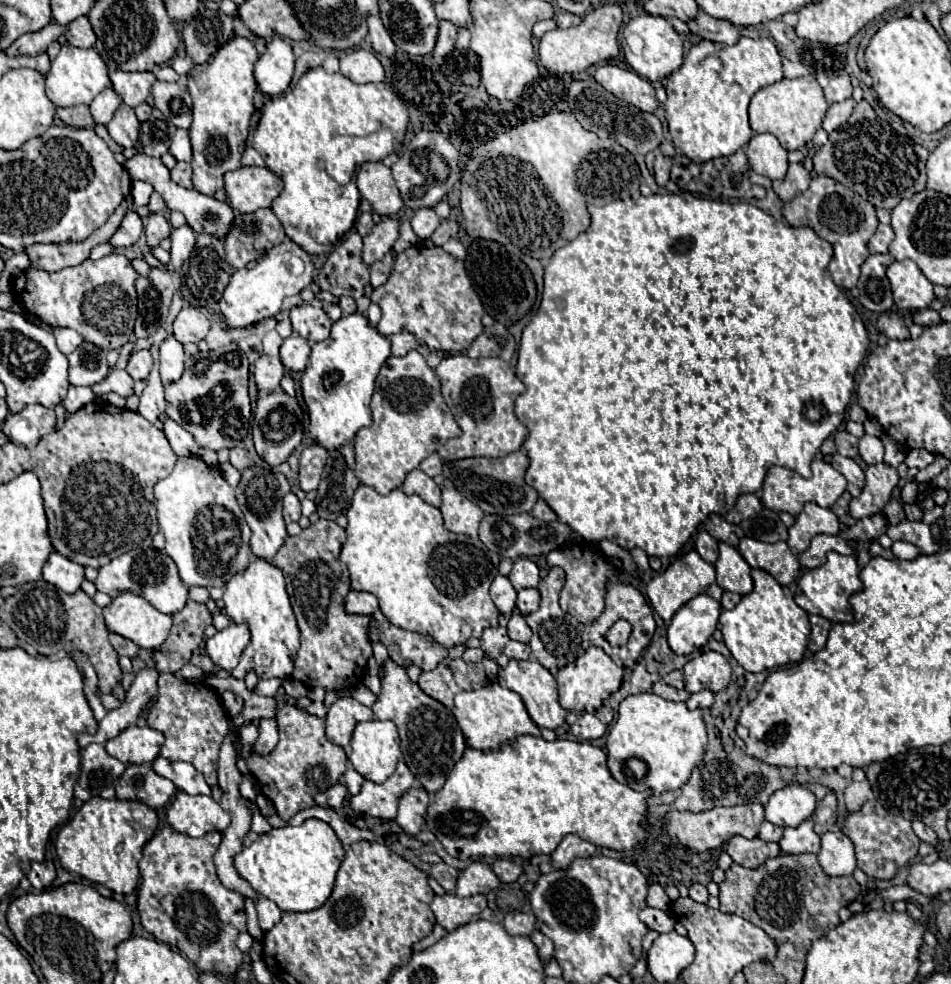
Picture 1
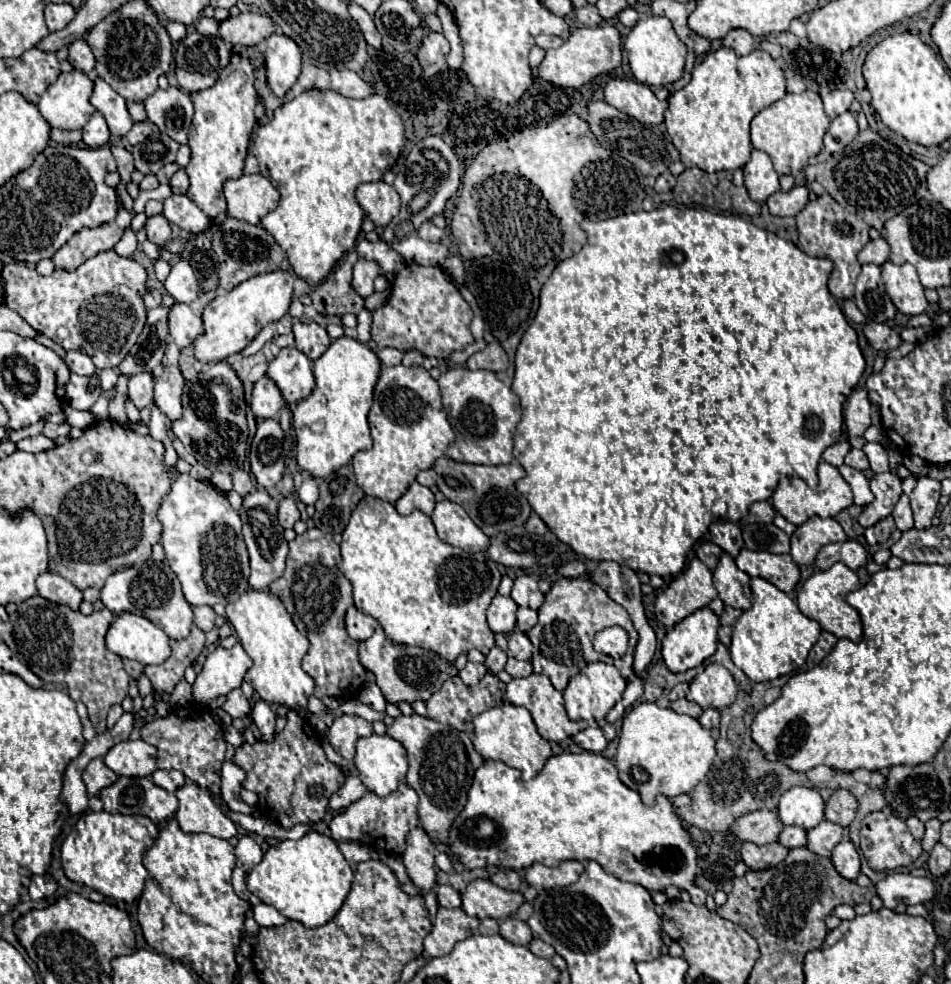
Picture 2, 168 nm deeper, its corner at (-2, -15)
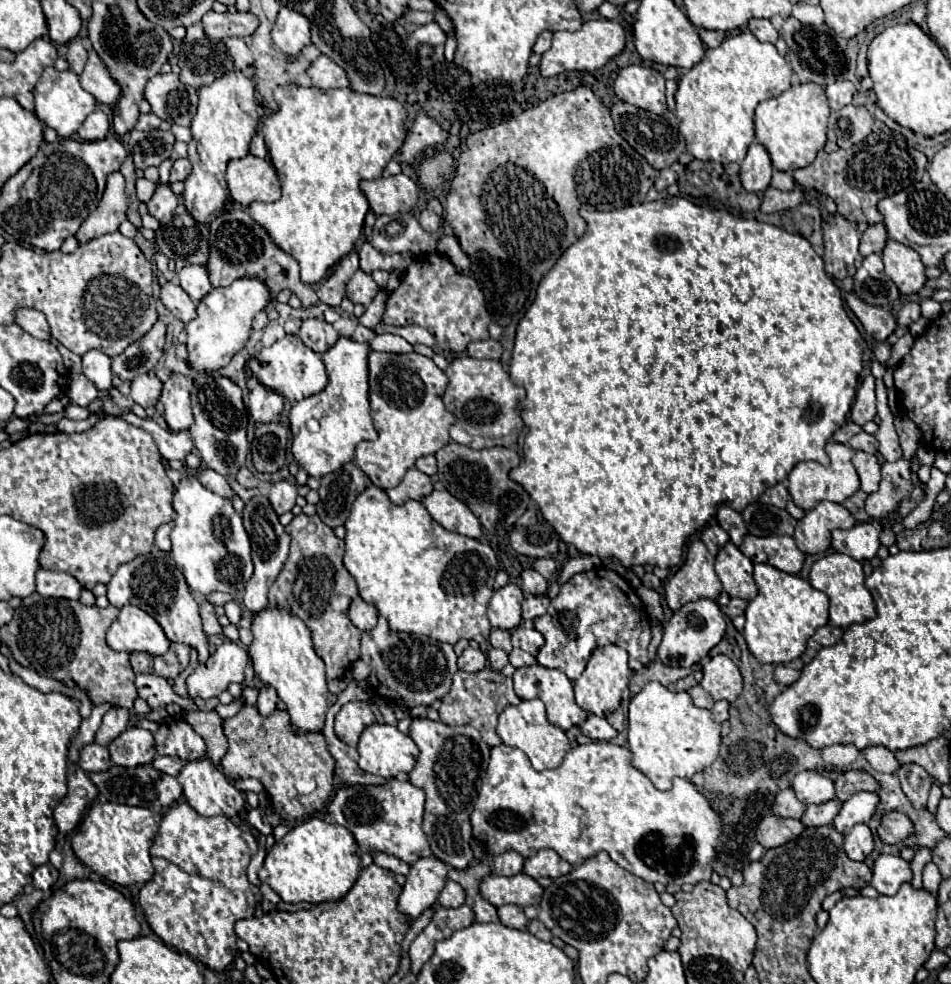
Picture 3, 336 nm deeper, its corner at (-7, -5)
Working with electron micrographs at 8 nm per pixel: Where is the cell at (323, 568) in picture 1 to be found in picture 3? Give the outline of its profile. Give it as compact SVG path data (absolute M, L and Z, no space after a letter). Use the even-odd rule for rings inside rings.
M299 514L287 526L287 532L291 534L291 550L281 574L269 590L269 604L285 608L287 602L289 610L309 626L315 652L325 662L327 680L343 678L349 666L359 660L361 640L361 630L355 628L347 616L351 596L357 596L357 584L343 566L345 544L319 516Z

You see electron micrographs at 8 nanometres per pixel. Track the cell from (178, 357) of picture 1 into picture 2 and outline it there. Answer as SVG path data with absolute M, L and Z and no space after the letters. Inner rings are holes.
M166 366L164 374L154 386L154 404L166 414L170 422L182 418L180 396L184 392L184 376L178 366Z

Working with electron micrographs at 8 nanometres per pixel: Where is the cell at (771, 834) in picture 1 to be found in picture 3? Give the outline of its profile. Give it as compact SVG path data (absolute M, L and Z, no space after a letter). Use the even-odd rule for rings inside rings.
M829 800L829 802L819 804L819 806L811 804L811 806L805 810L801 822L803 822L805 828L809 828L809 826L825 826L825 824L831 824L831 820L833 820L835 814L839 812L839 808L841 808L841 804L839 804L837 800Z

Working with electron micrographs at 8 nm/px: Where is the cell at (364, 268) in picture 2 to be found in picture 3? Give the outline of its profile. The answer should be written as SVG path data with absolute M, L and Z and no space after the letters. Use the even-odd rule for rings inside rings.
M361 268L351 276L351 280L347 284L347 298L353 304L367 306L375 298L377 292L379 292L379 286L375 284L373 276Z

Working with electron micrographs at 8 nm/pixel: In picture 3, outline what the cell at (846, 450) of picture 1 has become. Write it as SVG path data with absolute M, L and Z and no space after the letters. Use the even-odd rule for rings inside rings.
M859 432L857 436L853 436L849 440L849 446L853 450L863 450L867 454L875 454L877 452L877 440L873 434L867 434L867 432Z

